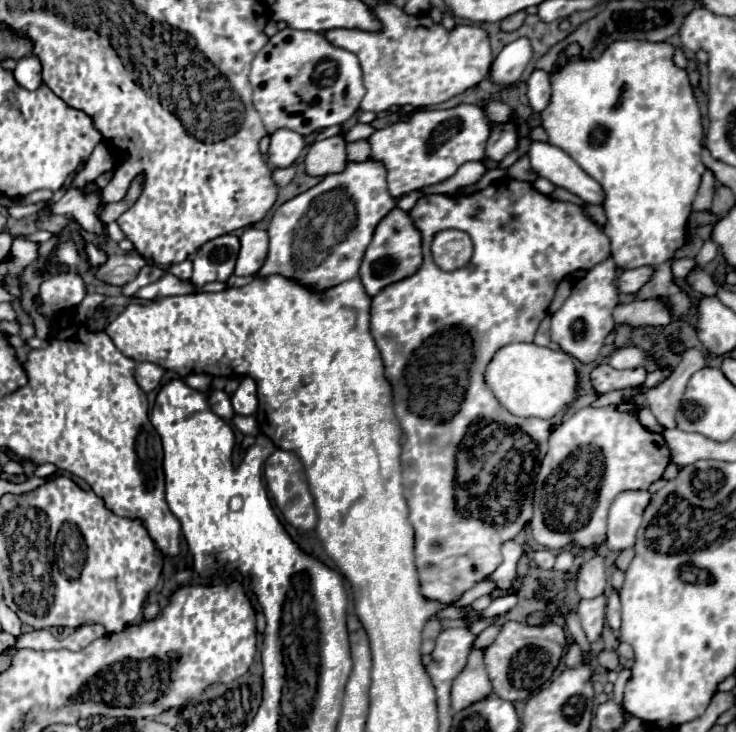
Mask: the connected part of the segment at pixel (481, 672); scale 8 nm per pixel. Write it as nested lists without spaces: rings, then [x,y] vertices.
[[[472,650],[464,670],[452,682],[452,710],[460,712],[490,694],[492,684],[482,662],[482,650]]]

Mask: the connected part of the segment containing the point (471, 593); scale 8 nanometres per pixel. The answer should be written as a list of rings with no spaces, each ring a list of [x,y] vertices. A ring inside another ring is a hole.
[[[486,582],[486,584],[476,584],[474,588],[470,588],[468,592],[464,592],[460,596],[460,600],[456,600],[452,606],[454,608],[466,608],[466,606],[472,605],[475,610],[481,611],[490,606],[493,602],[492,598],[486,600],[494,592],[494,584],[492,582]]]

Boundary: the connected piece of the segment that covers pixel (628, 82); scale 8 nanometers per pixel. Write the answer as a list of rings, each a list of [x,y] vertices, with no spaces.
[[[616,40],[616,44],[612,44],[612,48],[608,48],[604,52],[604,56],[600,56],[600,60],[584,60],[580,56],[580,46],[578,44],[570,44],[568,46],[568,62],[560,68],[556,68],[552,72],[552,100],[548,104],[548,108],[544,108],[542,116],[542,128],[548,134],[548,142],[552,146],[562,148],[568,156],[572,156],[580,168],[590,174],[596,182],[600,182],[600,186],[606,192],[606,200],[604,200],[604,210],[606,210],[606,226],[604,232],[610,238],[612,244],[612,258],[616,262],[618,268],[638,268],[638,266],[656,266],[656,272],[652,276],[652,280],[638,292],[638,298],[666,298],[668,300],[668,308],[672,310],[672,314],[682,316],[688,312],[688,308],[692,306],[692,302],[688,300],[688,296],[674,286],[672,282],[672,272],[670,272],[670,258],[674,256],[674,250],[680,248],[684,244],[684,236],[686,236],[686,220],[692,212],[692,200],[696,196],[696,190],[700,186],[700,178],[702,172],[706,170],[702,160],[700,160],[700,152],[702,152],[702,140],[704,140],[704,130],[702,130],[702,122],[700,122],[700,108],[698,102],[694,98],[694,90],[690,86],[688,74],[686,70],[678,68],[674,64],[674,46],[668,42],[660,42],[660,44],[652,44],[648,40]]]

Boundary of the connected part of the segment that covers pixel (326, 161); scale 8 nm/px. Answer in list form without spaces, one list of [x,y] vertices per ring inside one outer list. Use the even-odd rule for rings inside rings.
[[[332,136],[326,140],[320,140],[310,146],[306,154],[306,174],[308,176],[328,176],[342,172],[348,164],[346,160],[346,142],[342,136]]]

